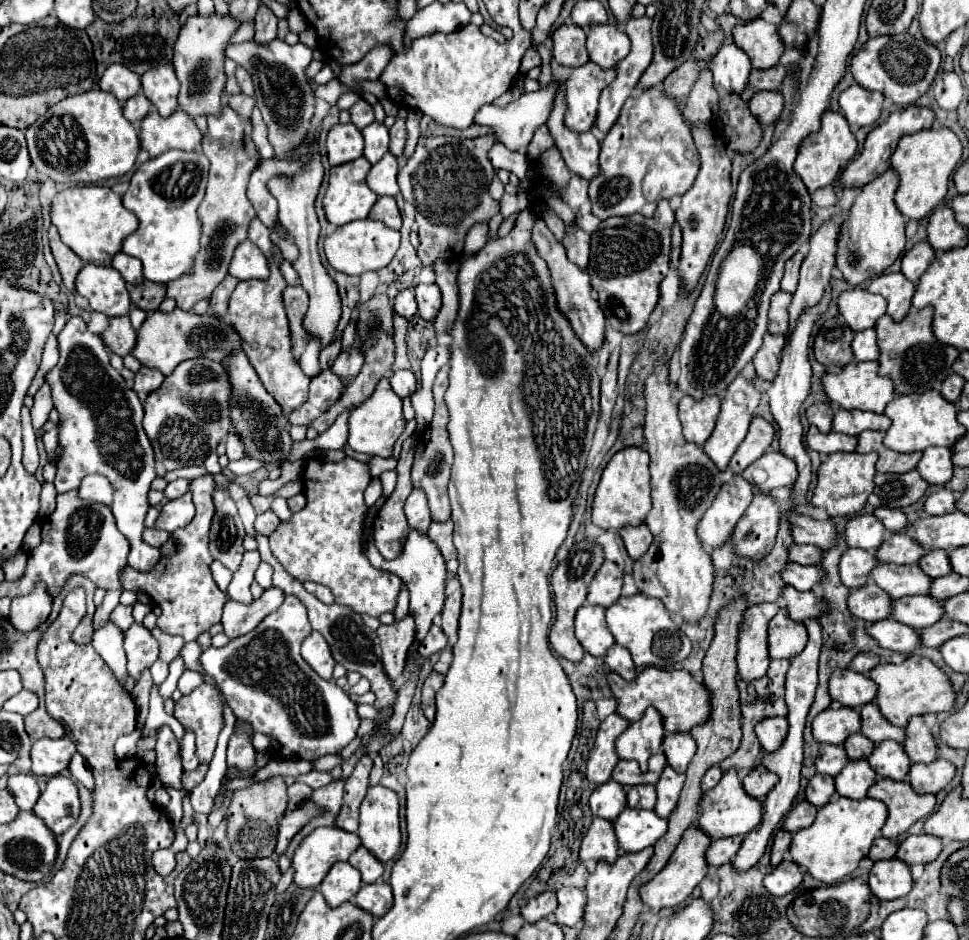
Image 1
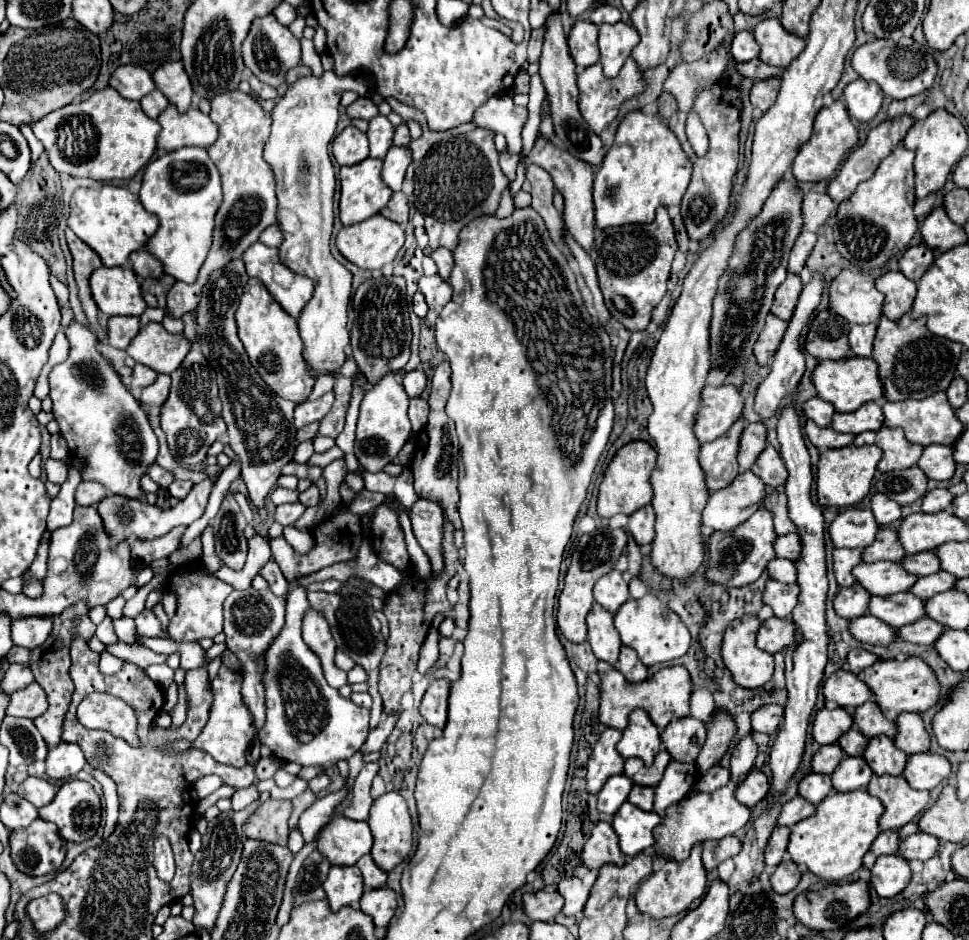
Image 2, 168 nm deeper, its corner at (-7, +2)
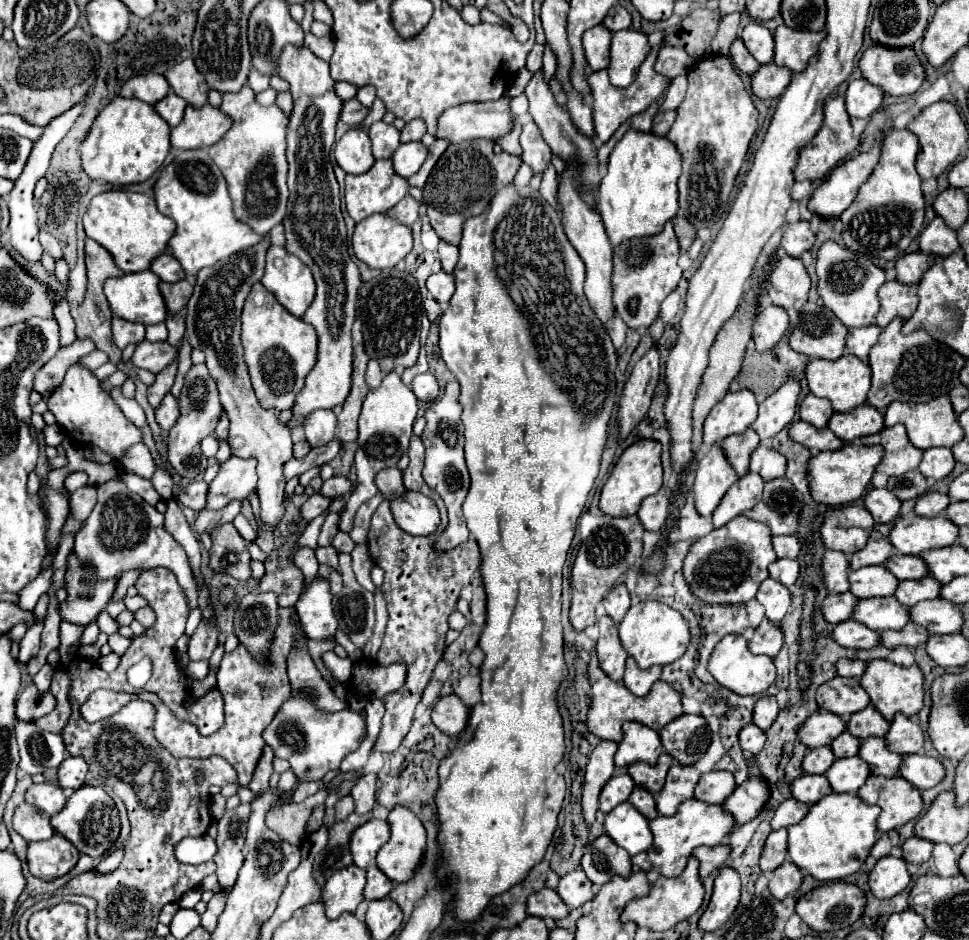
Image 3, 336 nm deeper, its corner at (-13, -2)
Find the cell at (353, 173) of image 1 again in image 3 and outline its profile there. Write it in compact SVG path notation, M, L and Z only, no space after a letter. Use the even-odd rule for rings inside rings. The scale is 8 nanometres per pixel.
M376 160L368 172L346 176L346 212L356 222L362 222L376 212L388 212L408 194L408 188L408 180L396 176L392 160Z

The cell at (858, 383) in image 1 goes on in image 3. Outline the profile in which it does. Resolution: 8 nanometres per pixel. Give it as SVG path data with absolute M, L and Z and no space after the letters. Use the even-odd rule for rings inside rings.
M842 354L834 362L812 358L804 372L806 372L806 380L808 380L810 392L820 396L820 398L828 398L832 402L834 412L850 412L856 406L866 402L866 394L870 390L870 376L872 376L872 372L870 372L870 366L866 362L858 360L852 354Z

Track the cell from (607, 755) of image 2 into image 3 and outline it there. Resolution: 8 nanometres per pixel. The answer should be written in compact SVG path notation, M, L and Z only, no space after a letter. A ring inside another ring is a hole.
M600 742L594 752L590 754L590 760L584 770L584 786L582 786L582 816L584 822L590 826L596 820L598 810L598 796L606 780L614 776L614 754L618 744L614 742Z

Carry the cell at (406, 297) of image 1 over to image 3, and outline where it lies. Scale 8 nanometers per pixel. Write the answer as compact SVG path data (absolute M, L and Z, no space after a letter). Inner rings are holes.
M428 296L426 298L426 302L424 302L424 308L426 308L426 314L428 314L428 320L430 322L434 322L440 314L442 314L442 308L440 308L440 304L432 298L432 296Z

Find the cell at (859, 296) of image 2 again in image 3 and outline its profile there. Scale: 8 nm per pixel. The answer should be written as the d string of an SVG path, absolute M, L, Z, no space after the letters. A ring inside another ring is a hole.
M826 240L816 254L816 274L820 298L842 322L874 322L880 308L876 292L886 282L886 276L884 270L878 268L868 256L862 252L852 252L834 240Z

